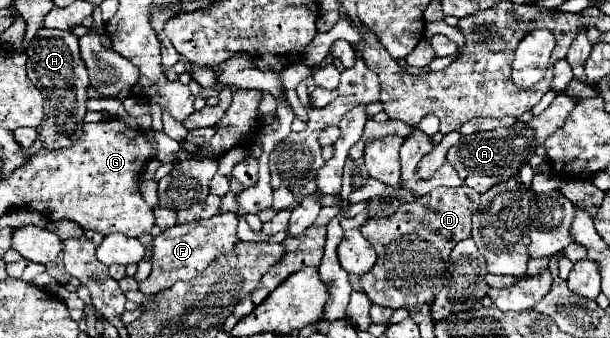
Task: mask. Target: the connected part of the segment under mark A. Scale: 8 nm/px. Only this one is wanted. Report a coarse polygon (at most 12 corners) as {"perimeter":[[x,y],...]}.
{"perimeter":[[560,94],[528,124],[462,136],[448,162],[484,194],[516,176],[564,126],[578,98]]}

